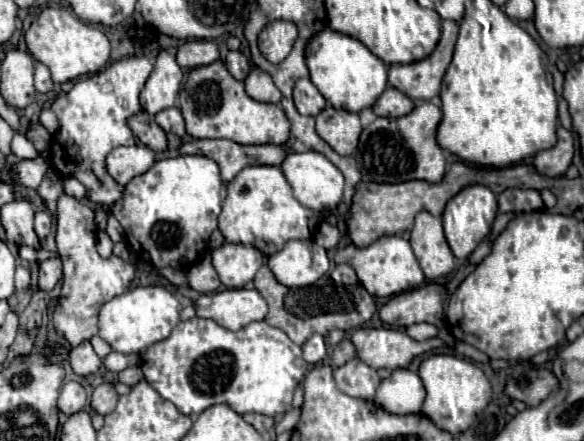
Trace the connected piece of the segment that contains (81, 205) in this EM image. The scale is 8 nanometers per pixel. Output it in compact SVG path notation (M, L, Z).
M60 196L56 220L56 246L64 264L62 292L52 316L56 332L74 348L98 332L98 310L114 296L126 292L134 280L134 266L122 258L102 258L96 252L96 222L88 202Z

